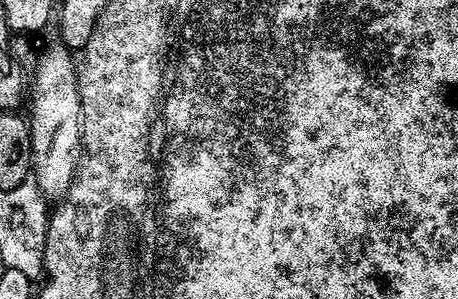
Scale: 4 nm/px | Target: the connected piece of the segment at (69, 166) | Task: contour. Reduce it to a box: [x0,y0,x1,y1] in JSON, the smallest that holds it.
[27,42,83,198]

